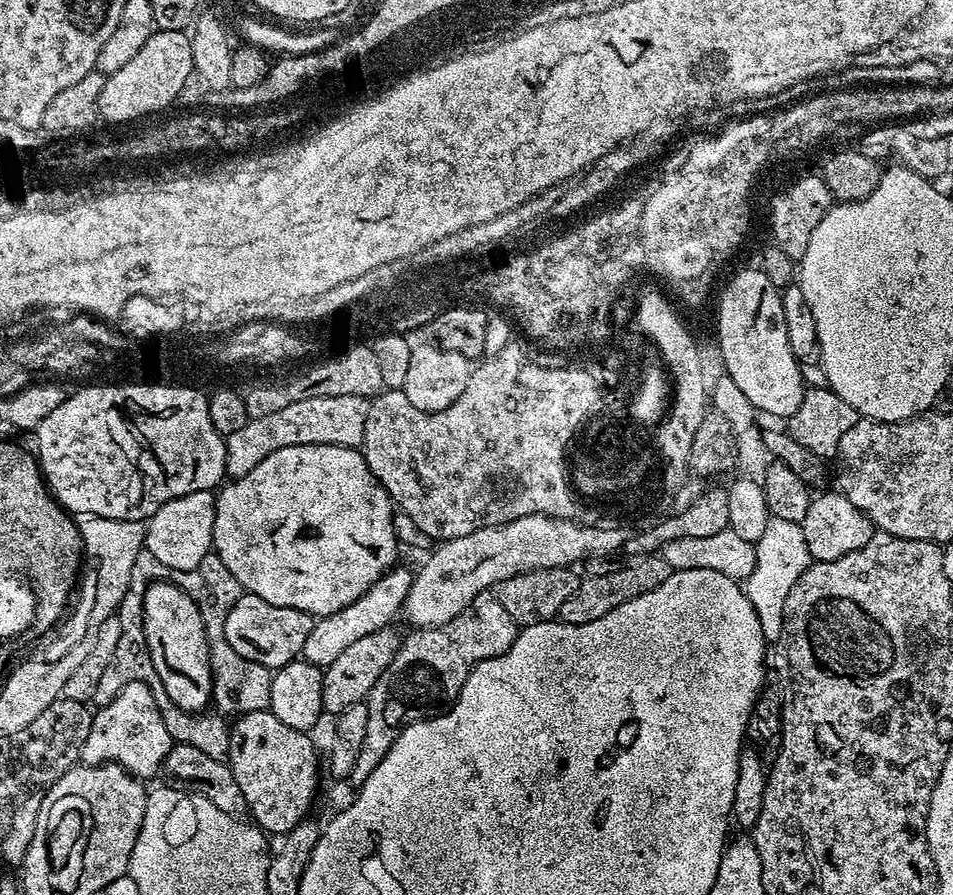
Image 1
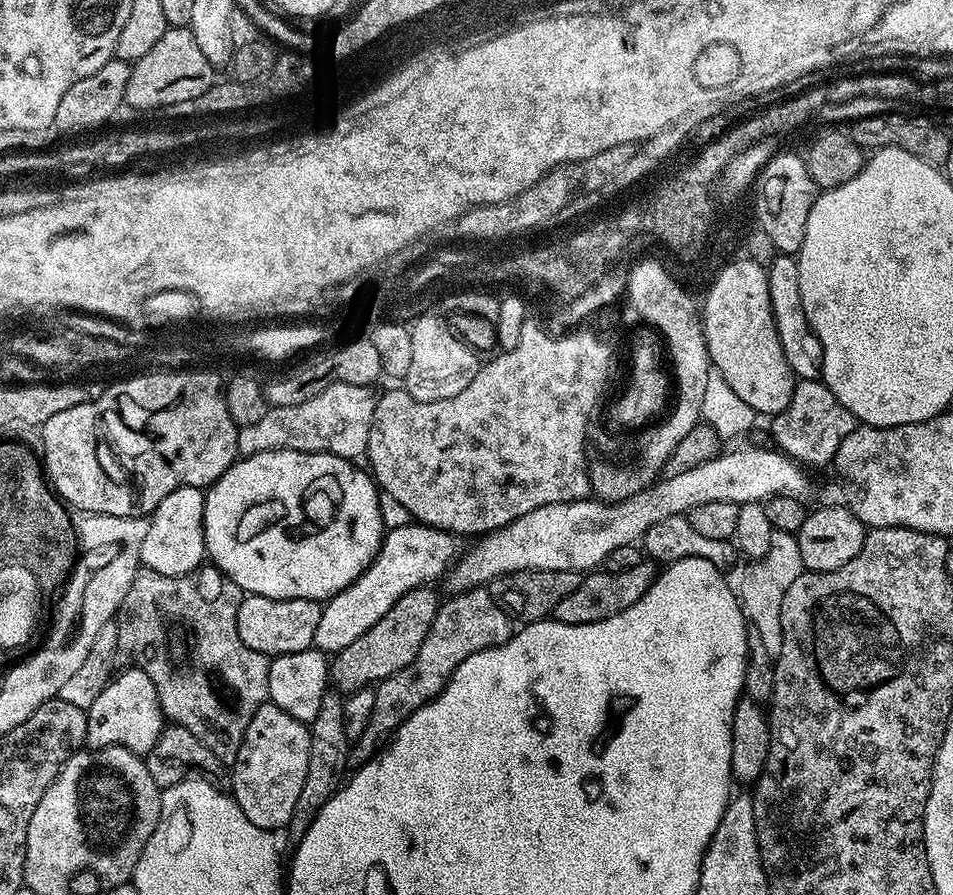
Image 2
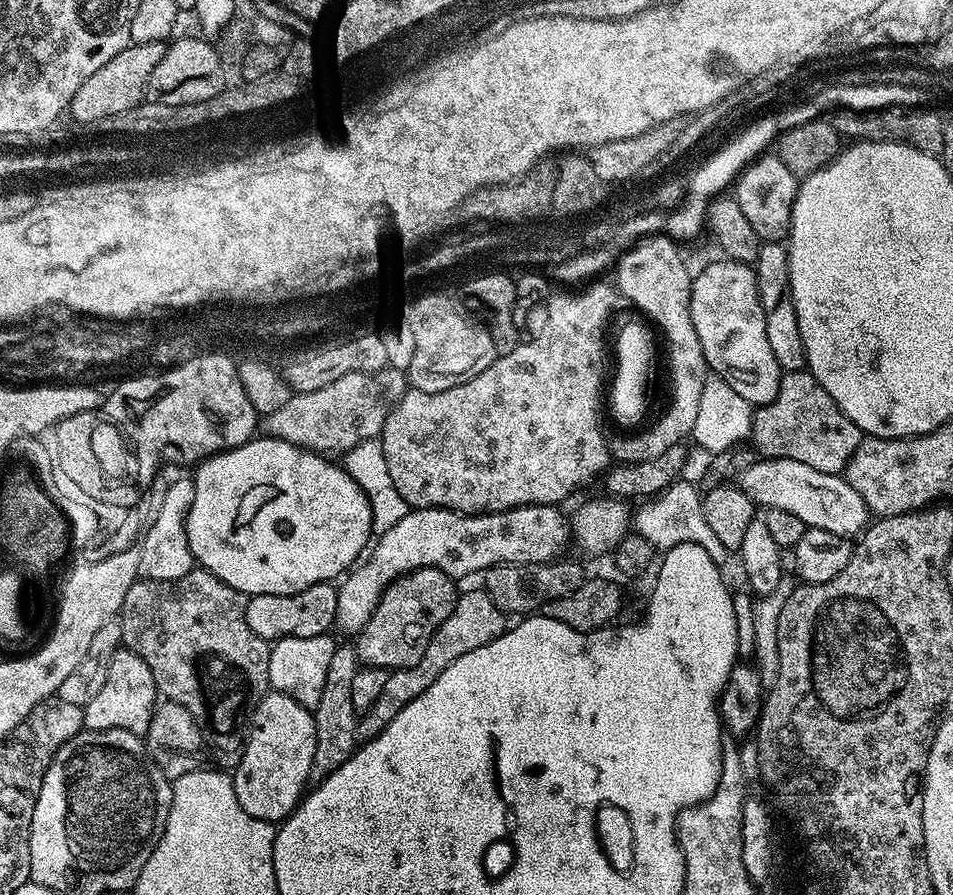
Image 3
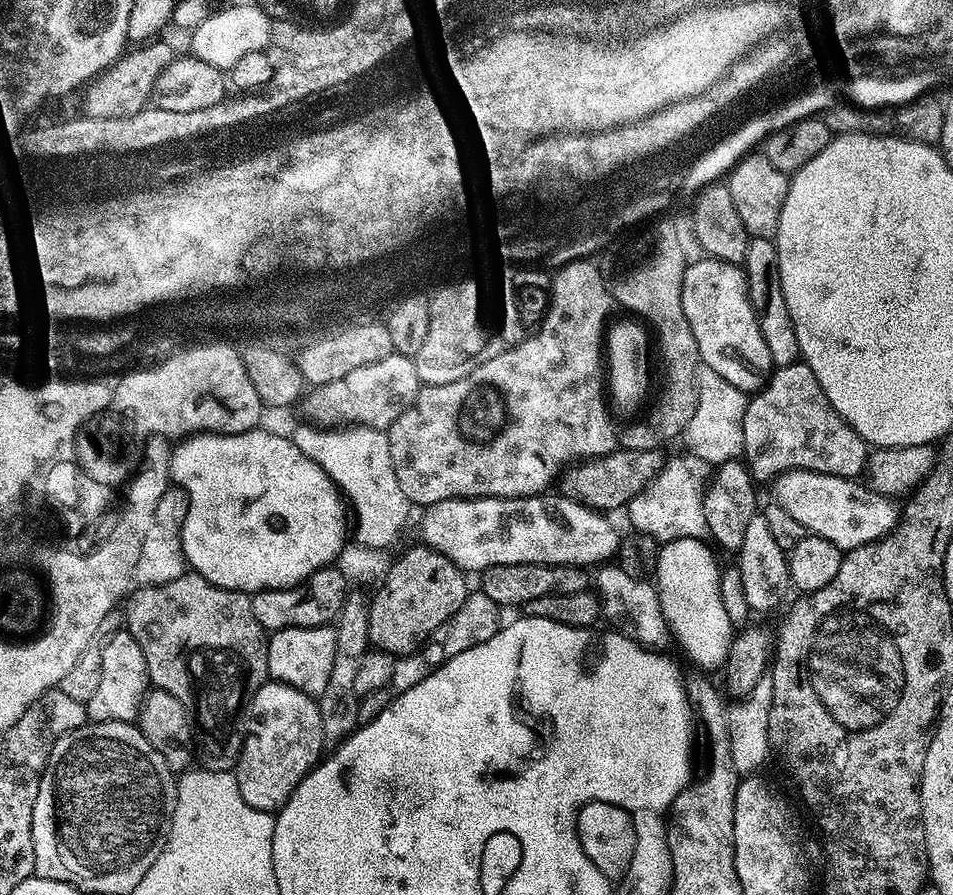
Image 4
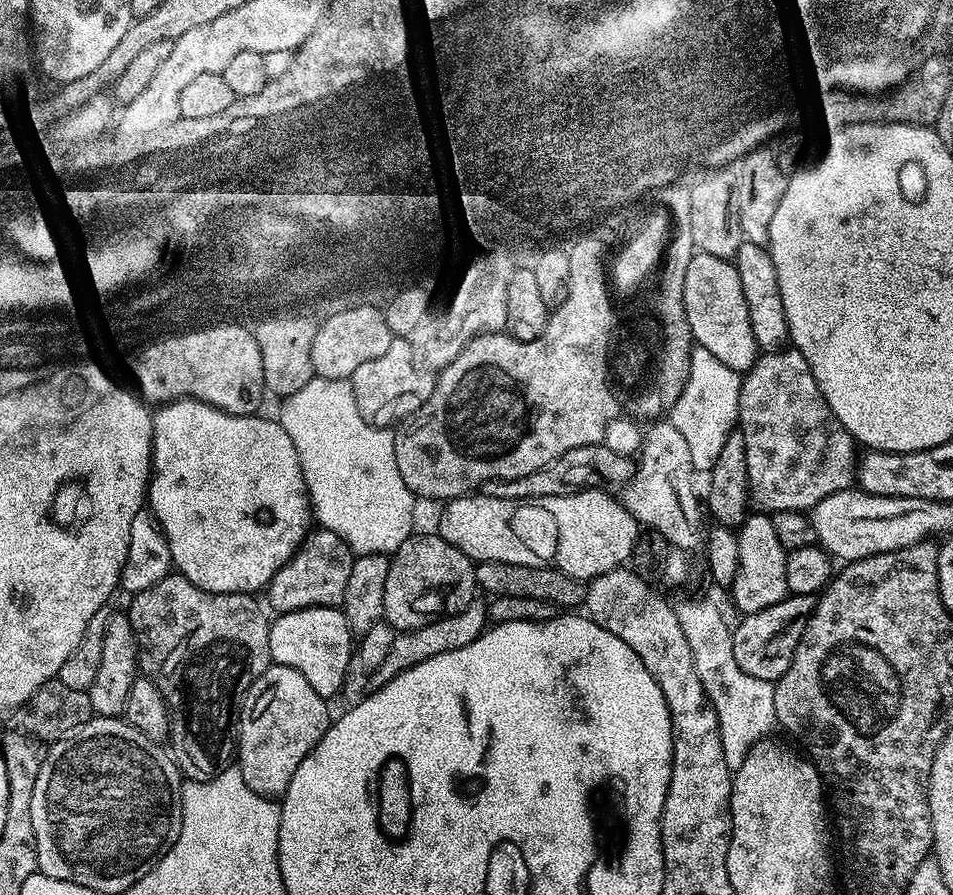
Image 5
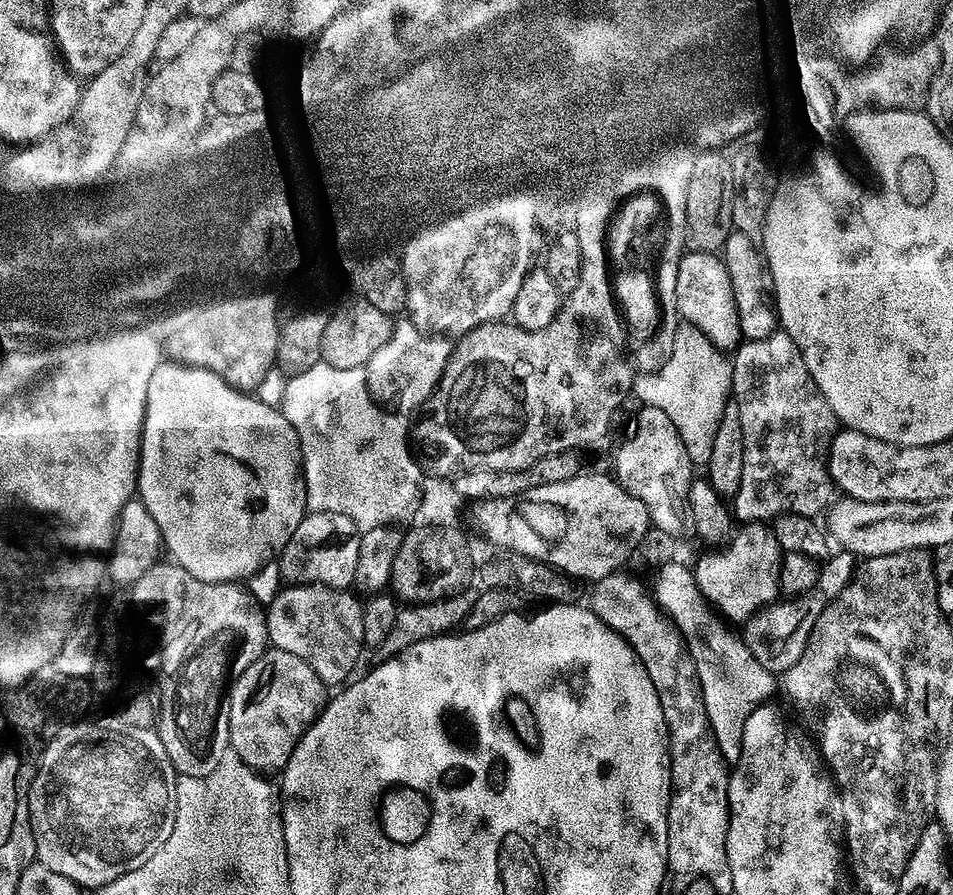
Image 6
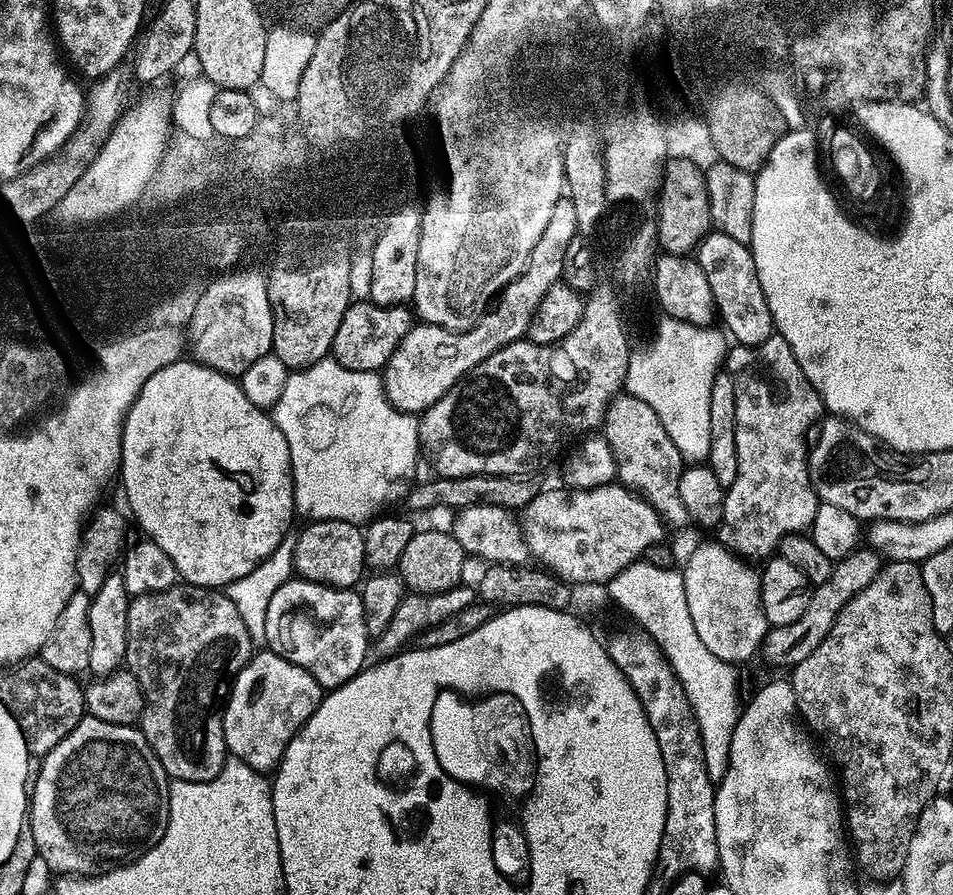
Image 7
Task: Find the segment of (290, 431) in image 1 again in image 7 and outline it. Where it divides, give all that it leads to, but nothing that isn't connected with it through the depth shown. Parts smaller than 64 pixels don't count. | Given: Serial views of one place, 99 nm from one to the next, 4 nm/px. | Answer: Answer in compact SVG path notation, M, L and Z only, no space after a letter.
M423 322L413 323L406 338L382 369L384 392L388 395L388 401L399 412L413 414L422 414L427 408L434 406L434 402L438 402L442 394L449 392L469 373L464 369L468 360L464 360L464 352L460 349L464 340L468 340L465 332L452 332L449 328Z

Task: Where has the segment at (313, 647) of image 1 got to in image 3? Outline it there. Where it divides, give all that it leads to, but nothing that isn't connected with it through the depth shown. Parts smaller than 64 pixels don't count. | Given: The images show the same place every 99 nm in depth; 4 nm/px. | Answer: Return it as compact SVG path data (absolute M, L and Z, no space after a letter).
M527 504L505 512L475 514L455 512L449 508L411 509L406 518L390 526L390 530L379 533L362 562L339 581L335 631L349 634L362 631L366 622L370 622L388 585L416 568L437 568L448 576L461 578L475 572L483 574L496 564L546 564L555 561L573 539L569 517L563 516L560 510L554 504Z

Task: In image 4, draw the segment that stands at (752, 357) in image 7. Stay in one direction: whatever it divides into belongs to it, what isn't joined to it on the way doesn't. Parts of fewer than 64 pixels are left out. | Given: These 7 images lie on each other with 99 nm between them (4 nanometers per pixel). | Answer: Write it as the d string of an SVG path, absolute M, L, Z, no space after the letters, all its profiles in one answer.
M803 362L776 368L763 388L751 393L742 418L742 434L742 456L757 482L772 482L784 472L796 470L850 480L867 469L870 459L870 446L834 410L830 398L818 386L814 370Z

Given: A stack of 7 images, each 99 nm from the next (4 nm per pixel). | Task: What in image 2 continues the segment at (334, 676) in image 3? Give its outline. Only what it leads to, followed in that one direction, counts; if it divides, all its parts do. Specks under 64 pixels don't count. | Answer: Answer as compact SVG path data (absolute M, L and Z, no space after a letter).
M329 690L324 693L322 706L318 706L318 714L310 721L310 766L306 766L306 782L298 790L298 802L294 802L294 814L286 826L286 833L292 842L299 842L306 830L310 830L310 822L326 806L326 802L340 788L346 773L349 771L348 750L350 741L346 734L344 721L344 696L339 691Z

